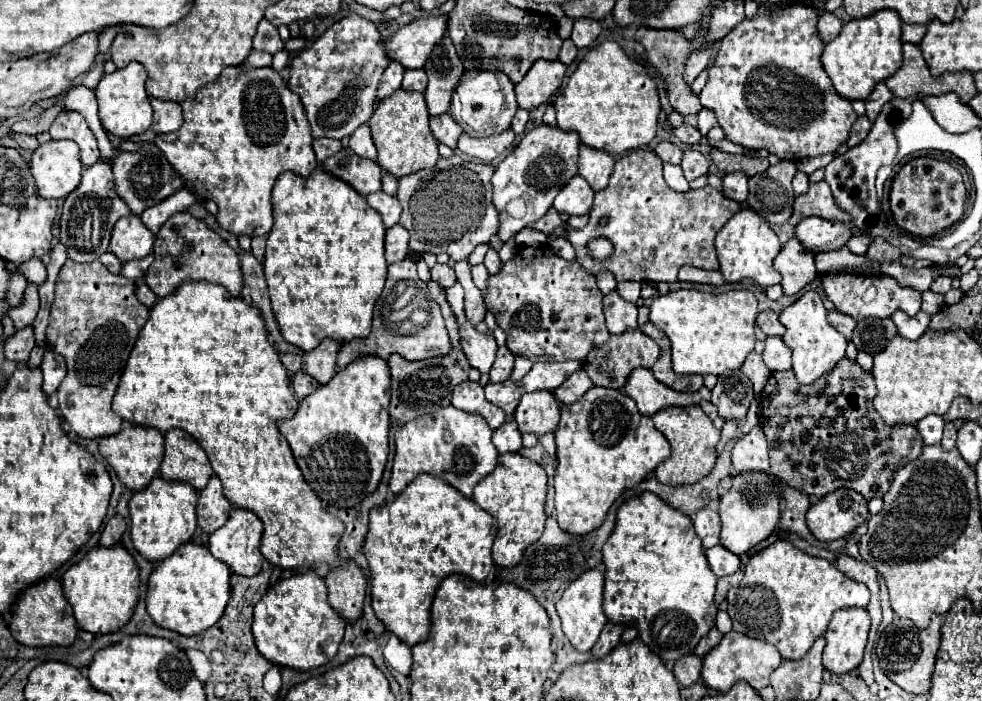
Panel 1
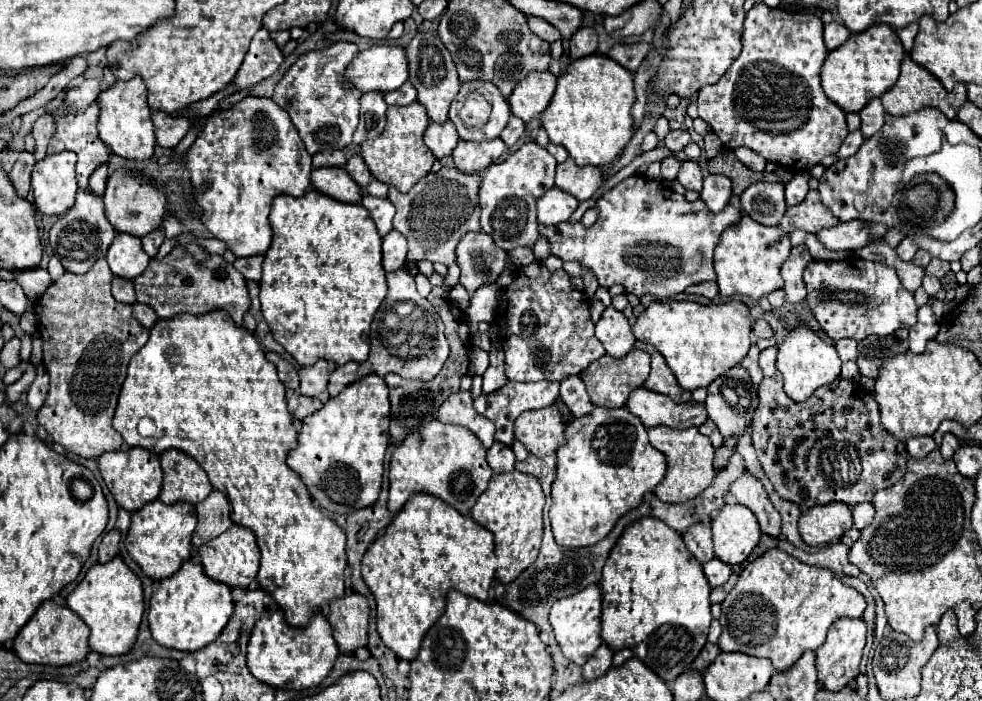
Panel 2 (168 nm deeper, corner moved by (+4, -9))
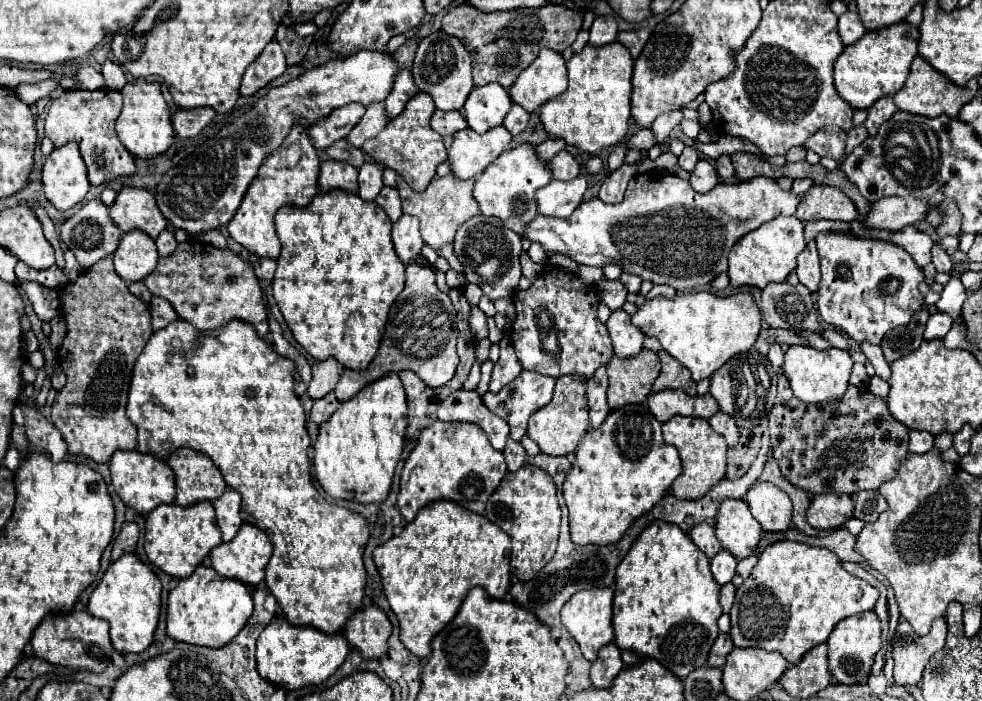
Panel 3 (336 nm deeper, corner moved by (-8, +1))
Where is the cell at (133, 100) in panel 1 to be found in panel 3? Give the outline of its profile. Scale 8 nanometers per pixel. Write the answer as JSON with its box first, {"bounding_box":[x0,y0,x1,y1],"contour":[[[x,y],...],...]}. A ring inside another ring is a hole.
{"bounding_box":[116,79,174,159],"contour":[[[144,79],[134,81],[122,89],[122,95],[124,95],[124,107],[116,121],[116,131],[120,141],[138,159],[152,159],[156,155],[162,155],[174,141],[174,129],[170,121],[170,107],[162,97],[160,85],[146,83]]]}

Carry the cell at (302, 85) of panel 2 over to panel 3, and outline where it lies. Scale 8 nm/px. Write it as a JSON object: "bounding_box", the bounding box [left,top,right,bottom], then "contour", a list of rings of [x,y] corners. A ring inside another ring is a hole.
{"bounding_box":[308,103,364,149],"contour":[[[350,103],[346,107],[332,111],[320,123],[310,125],[308,133],[314,139],[314,147],[328,149],[338,139],[344,139],[352,131],[352,127],[362,119],[362,115],[364,115],[364,107],[360,103]]]}

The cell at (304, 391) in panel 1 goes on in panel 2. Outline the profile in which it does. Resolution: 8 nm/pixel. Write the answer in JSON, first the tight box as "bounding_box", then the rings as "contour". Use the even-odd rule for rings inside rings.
{"bounding_box":[294,395,322,419],"contour":[[[298,395],[298,407],[296,407],[296,411],[294,411],[294,417],[296,419],[304,419],[304,417],[308,417],[310,413],[314,413],[314,411],[318,411],[322,407],[322,401],[320,399],[316,399],[316,397],[306,397],[306,395]]]}

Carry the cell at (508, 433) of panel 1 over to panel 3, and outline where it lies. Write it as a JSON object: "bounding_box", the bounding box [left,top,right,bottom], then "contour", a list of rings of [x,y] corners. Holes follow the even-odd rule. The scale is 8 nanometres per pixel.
{"bounding_box":[502,439,526,471],"contour":[[[508,439],[502,453],[504,453],[504,457],[506,457],[508,471],[516,471],[516,469],[520,469],[520,467],[526,463],[526,451],[524,451],[524,447],[522,447],[518,441]]]}

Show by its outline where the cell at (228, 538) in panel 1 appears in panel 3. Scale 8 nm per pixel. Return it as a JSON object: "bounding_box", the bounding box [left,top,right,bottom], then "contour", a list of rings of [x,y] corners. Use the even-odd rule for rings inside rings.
{"bounding_box":[210,523,272,585],"contour":[[[246,523],[232,541],[220,543],[210,551],[210,561],[218,575],[242,581],[246,585],[258,585],[264,581],[264,567],[270,555],[272,541],[268,535]]]}

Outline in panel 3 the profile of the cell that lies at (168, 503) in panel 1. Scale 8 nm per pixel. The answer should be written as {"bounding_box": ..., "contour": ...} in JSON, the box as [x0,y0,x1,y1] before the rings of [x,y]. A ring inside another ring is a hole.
{"bounding_box":[144,501,222,579],"contour":[[[210,501],[194,503],[190,507],[178,507],[174,503],[160,505],[146,517],[144,549],[148,559],[160,567],[164,573],[186,579],[204,561],[204,557],[222,543],[222,533],[216,525],[214,507]]]}

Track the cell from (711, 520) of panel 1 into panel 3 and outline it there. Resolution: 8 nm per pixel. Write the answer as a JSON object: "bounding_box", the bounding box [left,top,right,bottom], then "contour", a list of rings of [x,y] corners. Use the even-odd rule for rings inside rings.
{"bounding_box":[690,523,722,557],"contour":[[[700,523],[690,531],[690,539],[694,541],[694,545],[706,555],[706,557],[714,557],[718,551],[722,551],[722,545],[718,543],[716,535],[714,535],[714,527],[710,527],[708,523]]]}

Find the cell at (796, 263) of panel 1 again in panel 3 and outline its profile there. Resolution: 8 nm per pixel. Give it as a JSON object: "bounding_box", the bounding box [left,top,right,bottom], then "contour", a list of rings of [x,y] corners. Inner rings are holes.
{"bounding_box":[796,241,820,293],"contour":[[[814,241],[806,245],[806,249],[798,255],[798,267],[796,267],[798,279],[802,285],[806,285],[812,293],[818,289],[820,283],[820,259]]]}

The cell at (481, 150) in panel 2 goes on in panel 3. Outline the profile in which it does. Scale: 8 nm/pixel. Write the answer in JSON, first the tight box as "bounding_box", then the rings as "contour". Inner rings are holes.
{"bounding_box":[446,125,512,179],"contour":[[[502,125],[490,129],[484,135],[478,135],[472,129],[462,129],[454,133],[446,163],[450,165],[450,171],[456,179],[474,179],[508,149],[510,141],[512,135]]]}

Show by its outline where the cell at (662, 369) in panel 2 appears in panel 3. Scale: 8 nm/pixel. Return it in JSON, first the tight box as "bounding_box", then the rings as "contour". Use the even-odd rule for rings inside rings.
{"bounding_box":[644,337,696,395],"contour":[[[646,337],[644,347],[658,353],[658,357],[662,361],[662,371],[660,371],[660,375],[652,387],[652,393],[658,393],[664,389],[682,389],[688,395],[696,395],[696,383],[692,381],[690,371],[684,365],[680,365],[672,355],[664,353],[662,345],[654,337]]]}

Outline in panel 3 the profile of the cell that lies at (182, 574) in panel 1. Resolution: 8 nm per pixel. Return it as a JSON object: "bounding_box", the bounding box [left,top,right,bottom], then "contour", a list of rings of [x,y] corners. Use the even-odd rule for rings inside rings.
{"bounding_box":[168,565,252,647],"contour":[[[200,565],[168,595],[168,635],[190,645],[224,647],[244,629],[252,611],[252,593],[242,581],[222,577],[212,567]]]}

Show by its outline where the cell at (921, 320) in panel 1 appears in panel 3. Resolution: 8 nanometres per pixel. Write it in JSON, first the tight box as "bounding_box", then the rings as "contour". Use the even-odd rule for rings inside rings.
{"bounding_box":[924,311,952,341],"contour":[[[936,311],[934,315],[930,315],[926,329],[924,329],[924,339],[932,341],[932,339],[942,339],[952,327],[952,317],[948,313]]]}

